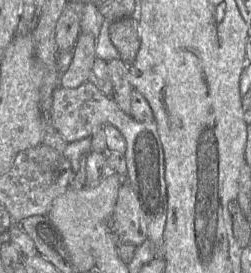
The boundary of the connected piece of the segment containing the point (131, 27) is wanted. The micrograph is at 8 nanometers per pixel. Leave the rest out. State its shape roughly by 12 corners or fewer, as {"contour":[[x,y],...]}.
{"contour":[[137,16],[110,24],[109,36],[130,66],[140,48]]}

